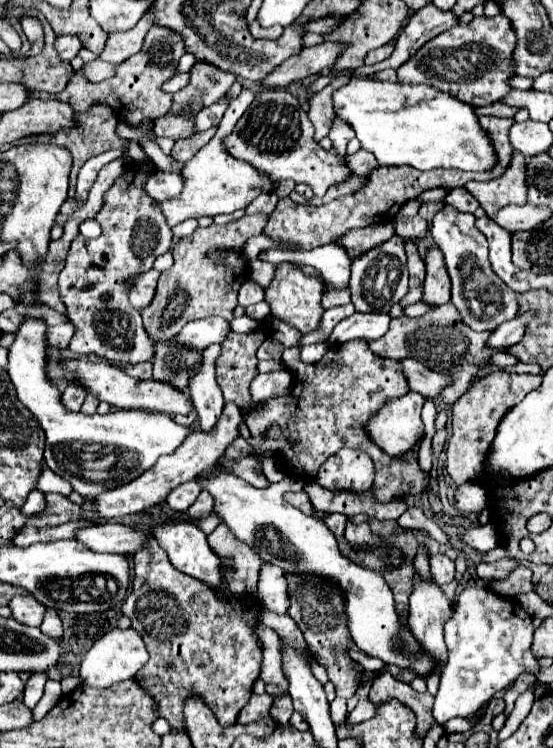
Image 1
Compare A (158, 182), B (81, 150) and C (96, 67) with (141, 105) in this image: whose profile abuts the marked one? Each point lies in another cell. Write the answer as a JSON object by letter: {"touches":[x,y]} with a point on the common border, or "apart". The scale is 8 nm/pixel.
{"A":"apart","B":{"touches":[105,105]},"C":{"touches":[98,81]}}

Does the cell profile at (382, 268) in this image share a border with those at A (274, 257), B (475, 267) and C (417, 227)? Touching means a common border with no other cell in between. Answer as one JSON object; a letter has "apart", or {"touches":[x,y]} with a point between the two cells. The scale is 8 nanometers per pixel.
{"A":{"touches":[350,272]},"B":"apart","C":{"touches":[400,236]}}

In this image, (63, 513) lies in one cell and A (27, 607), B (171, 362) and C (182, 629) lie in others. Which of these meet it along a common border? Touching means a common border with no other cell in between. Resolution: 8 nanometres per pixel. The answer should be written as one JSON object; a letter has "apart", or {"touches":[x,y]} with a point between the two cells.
{"A":"apart","B":"apart","C":"apart"}

